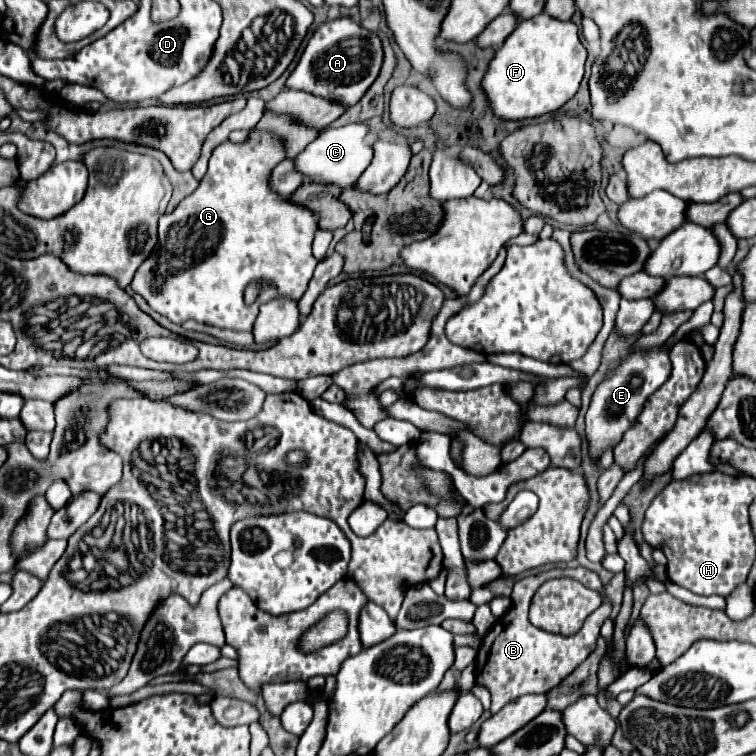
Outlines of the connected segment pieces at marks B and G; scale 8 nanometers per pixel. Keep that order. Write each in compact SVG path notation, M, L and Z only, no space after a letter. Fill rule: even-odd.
M583 566L577 568L553 568L535 576L527 576L515 582L513 594L511 594L511 608L493 624L489 634L483 638L483 644L477 654L477 682L485 684L491 692L491 714L499 712L505 704L511 700L517 700L519 696L525 694L541 694L547 692L547 688L555 688L563 676L571 674L575 666L579 666L595 648L595 642L599 638L601 624L609 618L611 614L611 602L603 600L603 604L587 616L585 624L581 630L573 636L561 636L561 634L551 634L543 628L535 628L529 618L529 602L537 588L551 580L551 578L575 578L587 588L603 588L603 582L593 570L587 570Z
M253 130L243 144L233 144L229 140L219 144L211 154L209 170L199 182L199 188L183 198L171 214L163 214L159 218L157 246L151 256L137 268L129 284L131 290L141 294L155 312L175 324L195 320L237 332L249 332L253 328L261 304L277 296L299 300L317 264L315 256L311 254L313 234L317 232L317 216L311 210L295 206L279 194L269 192L267 176L271 168L283 160L283 156L283 144L269 132ZM253 278L269 278L275 282L277 292L267 288L251 306L245 306L243 290Z

